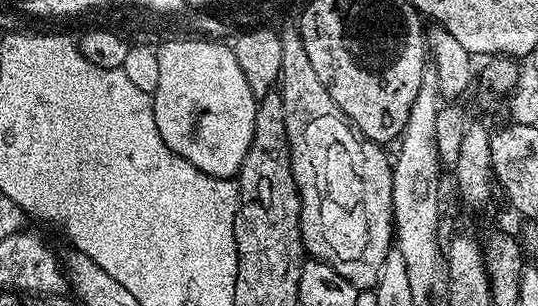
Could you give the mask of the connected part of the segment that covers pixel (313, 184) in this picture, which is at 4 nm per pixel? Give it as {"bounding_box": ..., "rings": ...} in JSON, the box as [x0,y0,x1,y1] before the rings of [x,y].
{"bounding_box":[280,27,396,290],"rings":[[[297,27],[281,29],[282,74],[280,95],[284,102],[286,137],[290,143],[292,174],[302,196],[300,226],[302,227],[302,247],[313,259],[332,266],[340,278],[359,290],[374,290],[382,277],[388,254],[396,240],[394,223],[394,169],[391,157],[382,153],[381,143],[368,140],[352,127],[341,110],[332,102],[324,82],[316,78],[308,50],[304,50],[302,35]]]}

